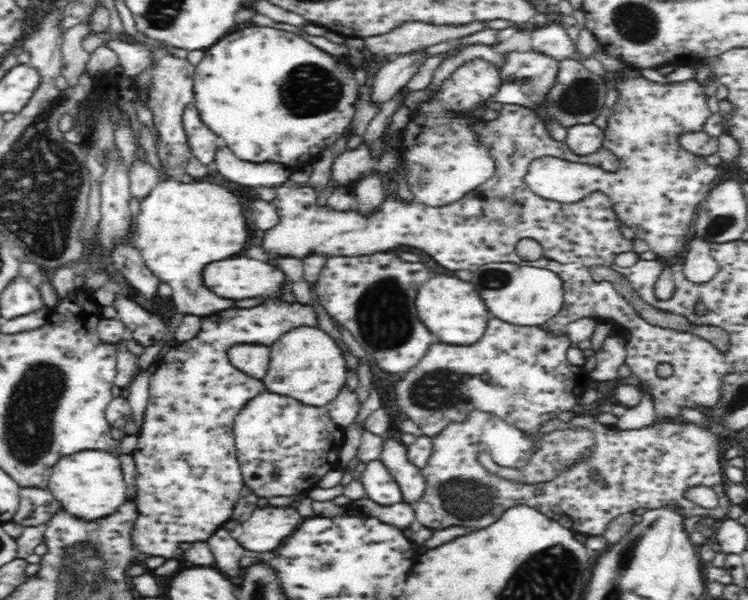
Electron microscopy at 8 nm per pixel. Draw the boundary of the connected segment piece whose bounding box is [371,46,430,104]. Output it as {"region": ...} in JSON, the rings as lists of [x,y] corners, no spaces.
{"region":[[[418,48],[407,54],[393,56],[374,76],[372,97],[375,102],[382,104],[390,100],[400,88],[408,84],[412,76],[420,72],[420,68],[428,62],[430,54],[426,48]]]}

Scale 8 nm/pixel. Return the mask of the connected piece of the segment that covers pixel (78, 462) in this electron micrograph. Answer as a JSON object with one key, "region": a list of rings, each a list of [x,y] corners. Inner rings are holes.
{"region":[[[84,451],[60,459],[52,467],[47,489],[65,514],[82,523],[107,519],[127,502],[126,485],[116,454]]]}

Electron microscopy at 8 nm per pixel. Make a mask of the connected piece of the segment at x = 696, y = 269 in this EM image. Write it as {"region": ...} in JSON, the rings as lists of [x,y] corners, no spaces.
{"region":[[[694,236],[684,252],[682,268],[688,280],[698,284],[708,282],[718,269],[718,263],[711,255],[711,245]]]}

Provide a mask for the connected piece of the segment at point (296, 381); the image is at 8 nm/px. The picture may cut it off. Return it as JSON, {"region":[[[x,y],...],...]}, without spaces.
{"region":[[[296,325],[268,344],[270,363],[263,378],[265,390],[291,396],[304,404],[325,407],[344,390],[348,378],[348,364],[336,340],[320,326]]]}

